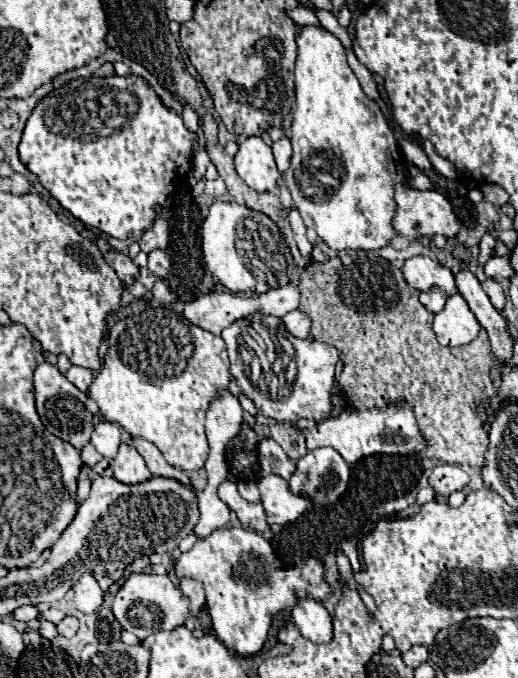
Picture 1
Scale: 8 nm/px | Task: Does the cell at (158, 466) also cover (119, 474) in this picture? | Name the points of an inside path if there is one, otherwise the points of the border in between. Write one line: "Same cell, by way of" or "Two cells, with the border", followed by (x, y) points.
Two cells, with the border (134, 446), (144, 457), (153, 475)

